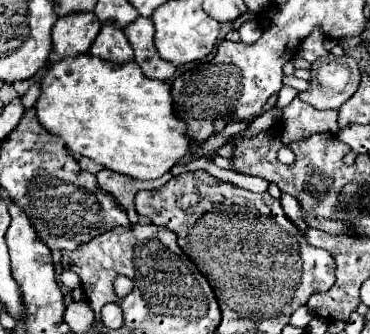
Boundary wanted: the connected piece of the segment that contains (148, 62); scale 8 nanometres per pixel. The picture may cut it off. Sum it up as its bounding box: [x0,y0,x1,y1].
[124,16,176,80]

